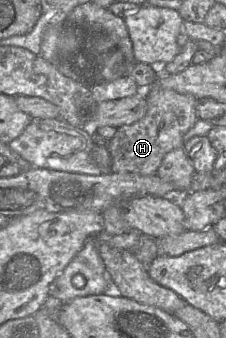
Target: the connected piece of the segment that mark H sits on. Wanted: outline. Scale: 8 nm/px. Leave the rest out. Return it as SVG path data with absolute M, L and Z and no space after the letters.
M158 79L149 89L145 89L145 93L145 117L134 124L117 128L115 136L109 142L111 172L157 174L164 156L171 150L184 146L184 135L198 120L196 97L163 89L158 85Z

